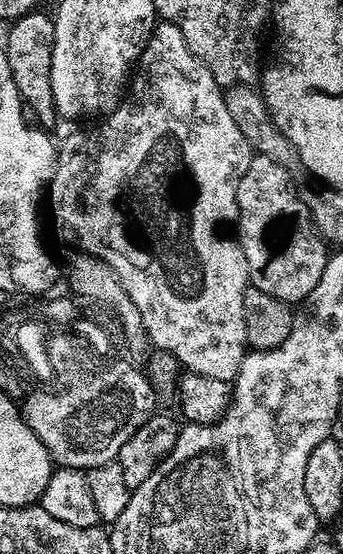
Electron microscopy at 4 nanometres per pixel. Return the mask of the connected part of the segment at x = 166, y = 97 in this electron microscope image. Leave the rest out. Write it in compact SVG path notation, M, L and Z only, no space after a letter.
M160 20L156 24L151 38L147 41L147 45L143 48L143 54L139 57L137 62L137 72L132 76L129 82L129 92L124 96L123 100L119 102L117 108L112 113L107 114L106 117L102 118L92 129L79 129L76 133L71 133L67 138L64 139L63 145L58 146L57 156L55 158L55 175L49 182L49 197L51 193L51 213L55 216L55 225L59 228L59 233L67 241L76 241L80 245L84 254L92 257L99 257L105 263L109 263L109 267L113 267L113 271L117 275L117 279L121 279L121 287L125 287L125 291L129 295L129 299L133 299L133 303L137 303L137 311L141 311L141 319L145 323L145 329L147 331L148 342L156 350L167 353L169 356L175 358L176 362L186 372L196 373L197 375L205 375L206 377L212 377L213 379L221 379L228 383L234 382L235 376L239 373L239 368L243 362L245 354L248 352L247 348L247 336L245 335L245 311L243 310L243 292L249 288L249 278L247 275L247 264L245 263L245 255L243 249L240 247L238 240L233 239L233 229L227 224L234 222L239 215L239 208L237 207L237 187L239 186L239 180L245 175L245 171L249 171L249 163L253 156L253 150L251 144L245 139L245 135L241 135L241 127L237 127L237 123L233 123L233 115L229 115L229 107L225 100L224 90L218 85L213 79L213 75L209 71L209 67L205 67L205 63L201 63L201 59L197 59L197 55L193 55L193 51L189 51L189 43L185 39L185 35L181 35L181 31L177 31L177 27L173 23L169 23L165 20Z

